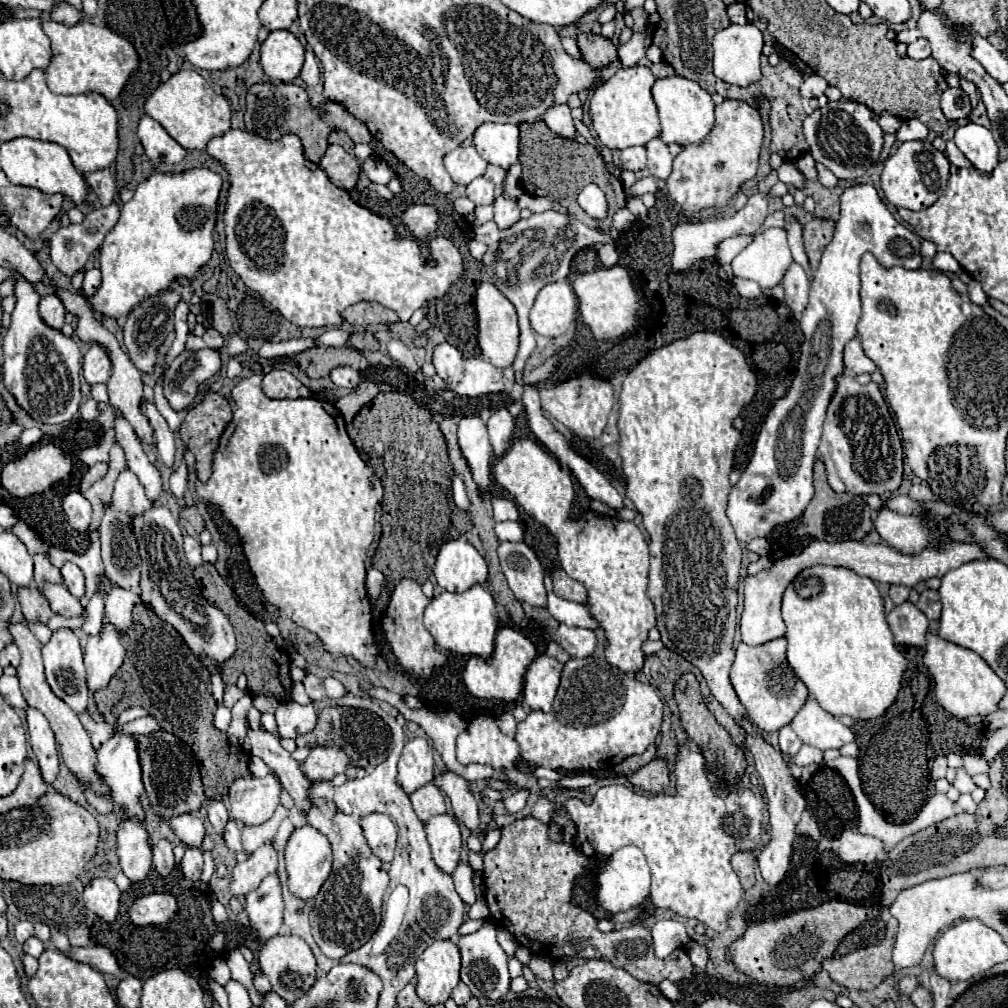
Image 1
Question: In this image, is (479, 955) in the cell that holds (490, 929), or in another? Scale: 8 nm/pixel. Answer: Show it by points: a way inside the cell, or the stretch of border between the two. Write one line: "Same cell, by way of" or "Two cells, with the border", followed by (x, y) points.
Same cell, by way of (478, 954)

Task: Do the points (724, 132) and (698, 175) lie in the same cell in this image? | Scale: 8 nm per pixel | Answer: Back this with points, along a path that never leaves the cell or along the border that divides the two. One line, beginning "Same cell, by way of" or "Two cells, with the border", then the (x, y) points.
Same cell, by way of (712, 157)

